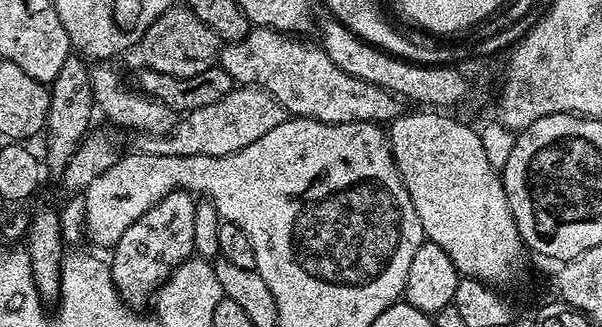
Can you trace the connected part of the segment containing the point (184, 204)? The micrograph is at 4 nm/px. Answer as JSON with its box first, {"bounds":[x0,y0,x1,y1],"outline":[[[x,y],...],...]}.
{"bounds":[108,190,196,309],"outline":[[[174,190],[168,193],[159,203],[152,205],[144,213],[144,217],[140,217],[132,225],[128,225],[124,237],[120,237],[120,241],[114,244],[112,248],[112,256],[108,259],[110,266],[112,281],[114,287],[122,299],[122,302],[131,309],[139,309],[153,300],[157,290],[166,282],[166,279],[179,267],[185,259],[194,255],[194,238],[196,237],[196,209],[194,204],[195,196],[188,191]]]}

